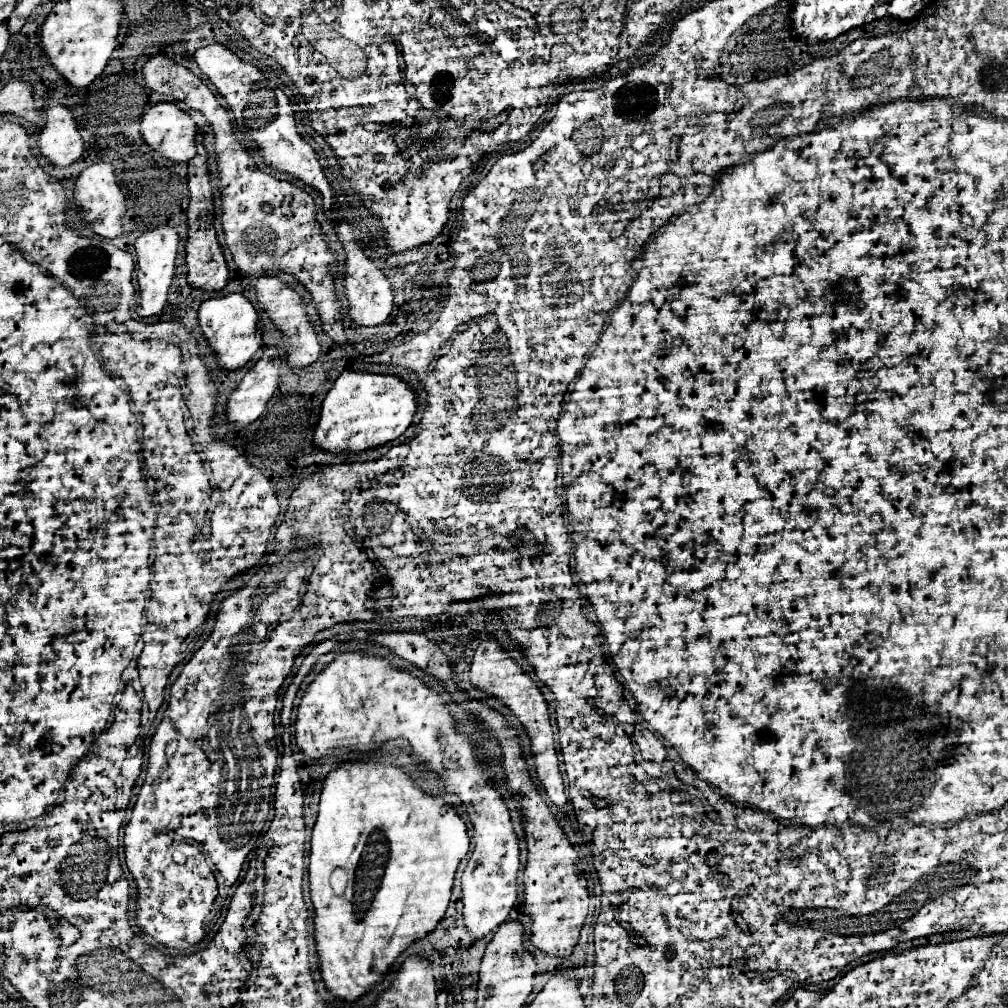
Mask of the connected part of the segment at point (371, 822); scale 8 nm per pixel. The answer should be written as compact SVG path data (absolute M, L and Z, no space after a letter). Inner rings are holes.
M352 761L340 765L326 777L320 811L312 829L308 879L314 905L318 965L322 981L334 999L358 1001L376 983L384 981L398 955L438 927L450 905L456 869L468 851L470 837L460 815L444 805L442 799L420 791L414 779L400 767ZM336 867L348 873L348 887L342 897L336 897L330 887L330 875Z

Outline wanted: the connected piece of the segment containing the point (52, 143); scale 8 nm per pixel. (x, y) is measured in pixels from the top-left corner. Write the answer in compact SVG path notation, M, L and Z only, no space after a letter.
M58 105L46 111L46 125L38 137L38 149L54 167L68 167L80 159L84 143L66 107Z

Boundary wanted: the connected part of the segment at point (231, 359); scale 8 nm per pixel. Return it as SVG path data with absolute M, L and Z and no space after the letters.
M238 293L204 301L198 309L198 325L206 343L218 357L218 367L224 371L244 367L262 345L262 333L258 333L258 311L246 297Z

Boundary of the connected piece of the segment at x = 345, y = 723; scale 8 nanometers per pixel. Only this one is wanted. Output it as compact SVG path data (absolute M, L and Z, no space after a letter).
M342 653L320 675L316 675L314 683L310 683L310 687L306 689L302 703L298 707L294 735L296 735L296 747L302 753L306 753L308 759L312 759L314 763L318 763L324 757L334 755L336 749L344 749L348 753L372 753L372 751L378 751L384 741L406 737L414 749L414 765L418 765L420 771L430 771L438 775L442 779L442 789L460 797L460 803L466 807L466 813L474 827L474 849L461 877L462 893L464 893L462 897L464 925L470 937L474 941L484 939L488 933L498 929L508 919L508 913L516 907L516 899L518 899L516 877L520 869L520 849L518 849L518 839L512 829L510 813L508 813L504 799L486 779L488 767L480 763L480 759L476 757L476 747L472 747L468 737L456 731L456 723L438 693L422 685L420 679L410 677L410 673L394 669L382 657Z

